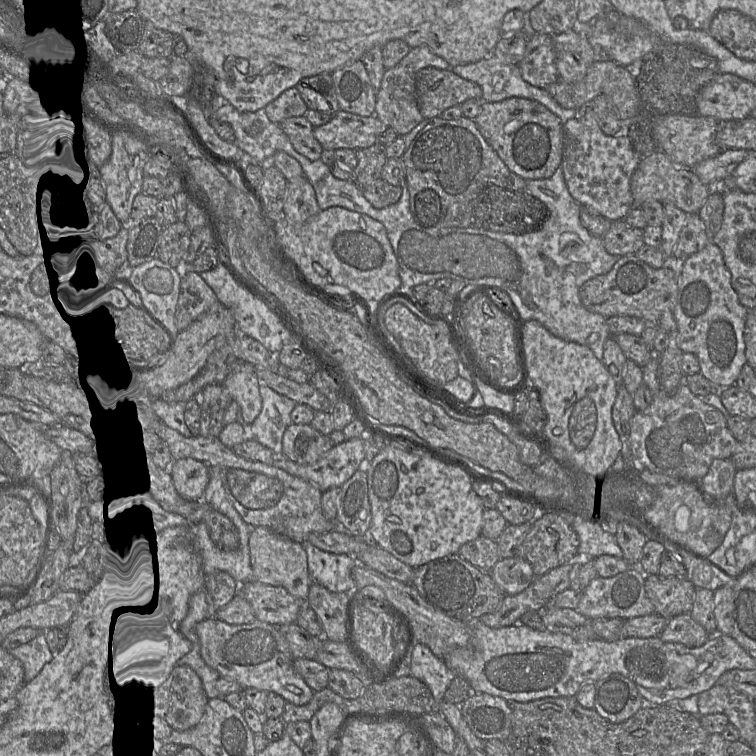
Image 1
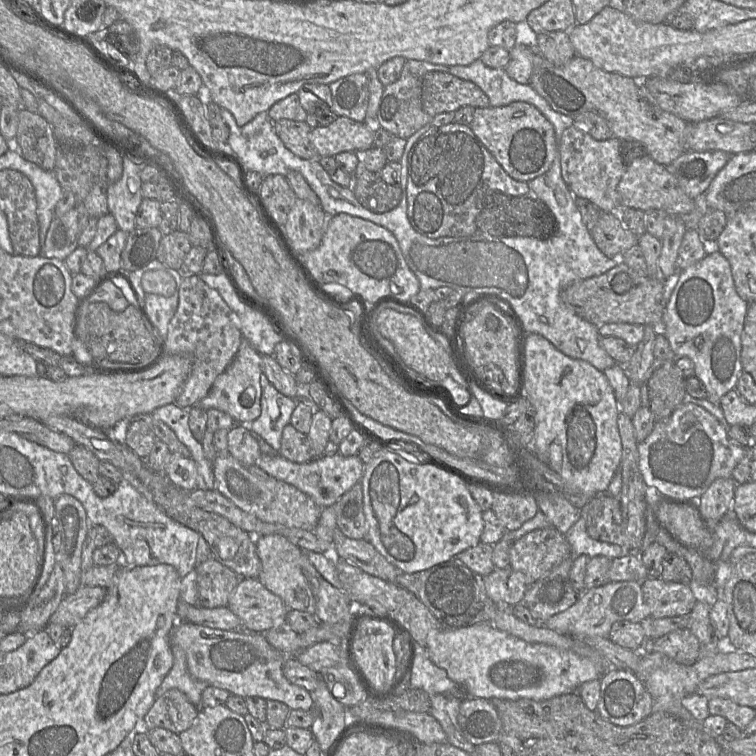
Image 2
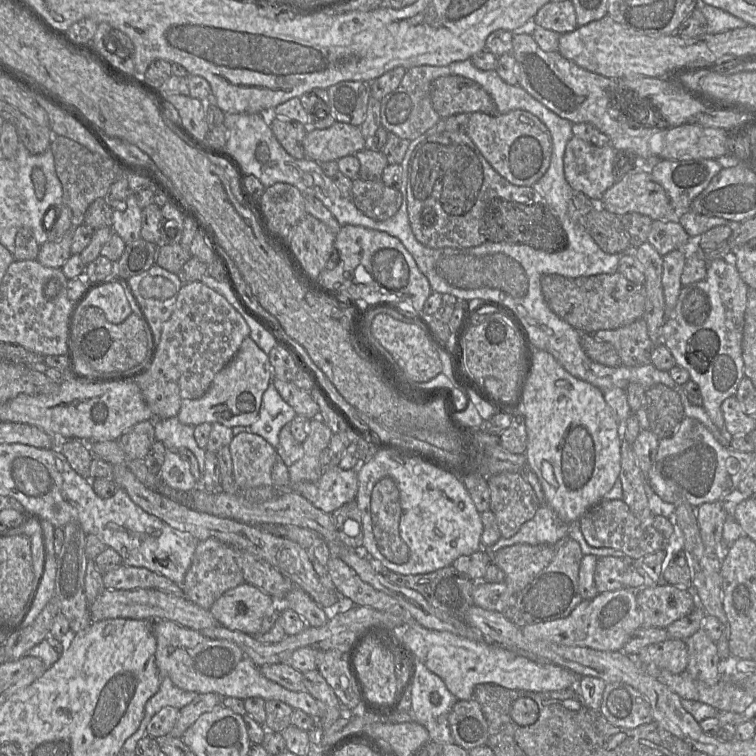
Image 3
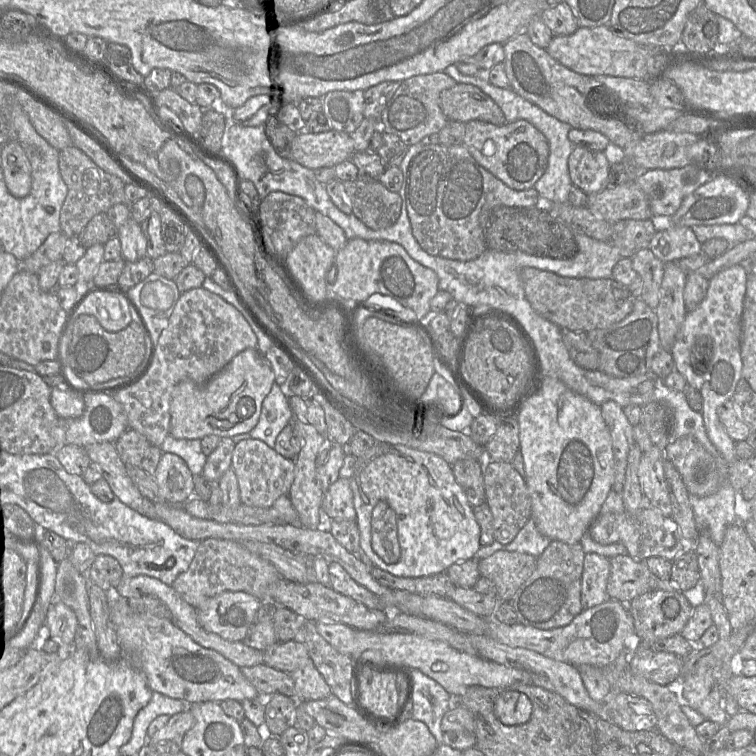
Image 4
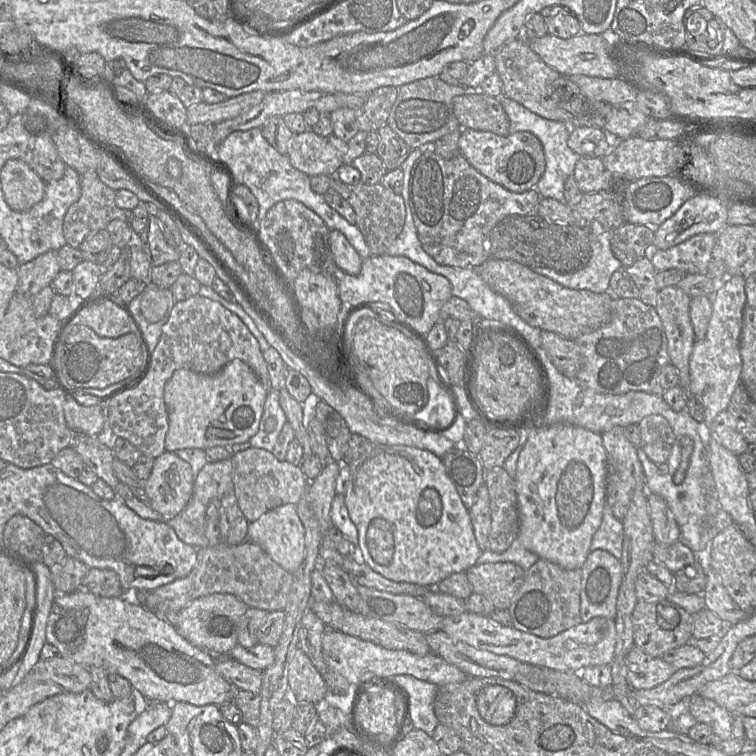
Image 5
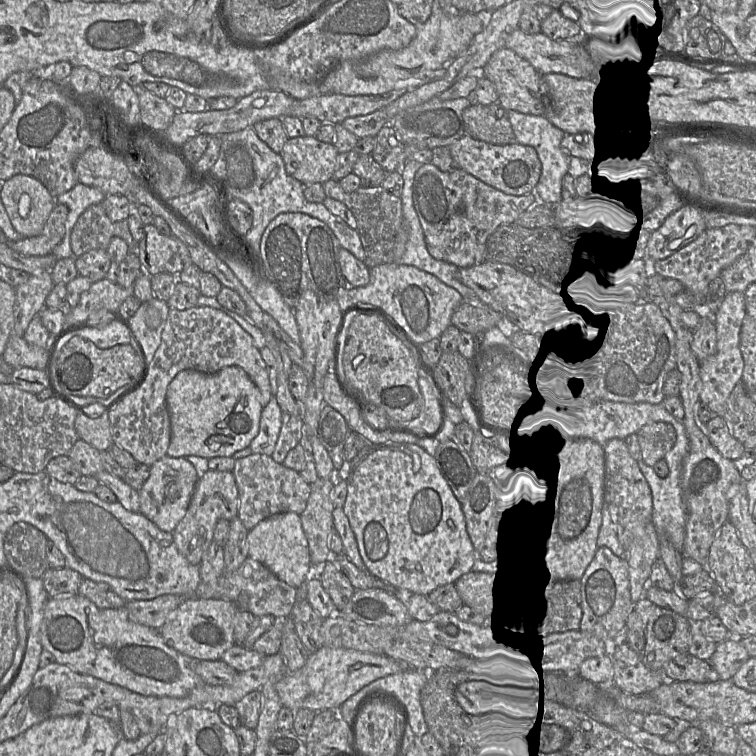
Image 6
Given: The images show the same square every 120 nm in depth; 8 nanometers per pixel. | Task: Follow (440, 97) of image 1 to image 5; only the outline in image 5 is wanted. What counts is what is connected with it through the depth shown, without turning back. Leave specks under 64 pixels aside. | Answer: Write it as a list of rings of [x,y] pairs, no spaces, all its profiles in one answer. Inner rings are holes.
[[[482,93],[456,96],[453,110],[461,129],[491,132],[502,137],[510,134],[510,119],[498,98]]]

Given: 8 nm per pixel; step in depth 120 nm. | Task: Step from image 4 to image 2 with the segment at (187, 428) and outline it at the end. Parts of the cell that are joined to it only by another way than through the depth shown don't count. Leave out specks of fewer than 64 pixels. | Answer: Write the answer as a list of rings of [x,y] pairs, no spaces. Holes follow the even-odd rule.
[[[242,336],[241,346],[227,369],[217,376],[208,394],[195,406],[203,410],[211,408],[221,410],[229,414],[235,422],[253,422],[261,414],[261,395],[262,395],[262,371],[261,355],[249,344]]]

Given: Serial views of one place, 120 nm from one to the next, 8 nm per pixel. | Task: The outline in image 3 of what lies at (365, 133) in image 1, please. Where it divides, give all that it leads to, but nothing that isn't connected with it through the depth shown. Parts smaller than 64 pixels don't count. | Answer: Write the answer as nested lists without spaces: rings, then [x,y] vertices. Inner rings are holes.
[[[335,121],[330,127],[311,130],[306,126],[307,134],[303,140],[305,158],[318,163],[337,161],[368,147],[368,142],[360,127]]]

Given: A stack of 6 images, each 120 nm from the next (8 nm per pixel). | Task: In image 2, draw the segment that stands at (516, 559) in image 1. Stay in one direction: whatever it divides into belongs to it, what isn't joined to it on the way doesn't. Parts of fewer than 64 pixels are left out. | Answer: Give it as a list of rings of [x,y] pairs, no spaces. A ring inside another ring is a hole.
[[[510,566],[494,569],[484,577],[488,597],[498,607],[512,608],[522,602],[528,588],[524,575]]]

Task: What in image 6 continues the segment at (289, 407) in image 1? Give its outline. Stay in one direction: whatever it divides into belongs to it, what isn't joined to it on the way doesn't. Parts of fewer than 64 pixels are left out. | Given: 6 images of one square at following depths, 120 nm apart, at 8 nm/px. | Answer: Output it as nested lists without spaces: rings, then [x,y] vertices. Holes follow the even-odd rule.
[[[271,396],[268,404],[262,408],[259,431],[251,441],[249,448],[253,454],[271,456],[282,426],[282,411],[276,397]]]

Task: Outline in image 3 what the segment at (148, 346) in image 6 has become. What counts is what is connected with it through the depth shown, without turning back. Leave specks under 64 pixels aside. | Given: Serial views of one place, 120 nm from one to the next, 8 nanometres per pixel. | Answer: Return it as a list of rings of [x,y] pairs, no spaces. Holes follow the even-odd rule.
[[[157,264],[149,270],[128,279],[143,317],[152,332],[154,345],[158,345],[163,325],[170,318],[182,287],[178,274],[171,273]]]

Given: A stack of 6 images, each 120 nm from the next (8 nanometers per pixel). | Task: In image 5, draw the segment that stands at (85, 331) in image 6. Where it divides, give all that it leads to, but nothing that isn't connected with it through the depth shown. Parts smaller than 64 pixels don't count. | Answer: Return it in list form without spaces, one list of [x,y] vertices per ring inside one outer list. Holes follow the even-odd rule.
[[[110,300],[90,305],[72,320],[72,325],[82,324],[105,338],[118,338],[131,332],[130,314]]]

